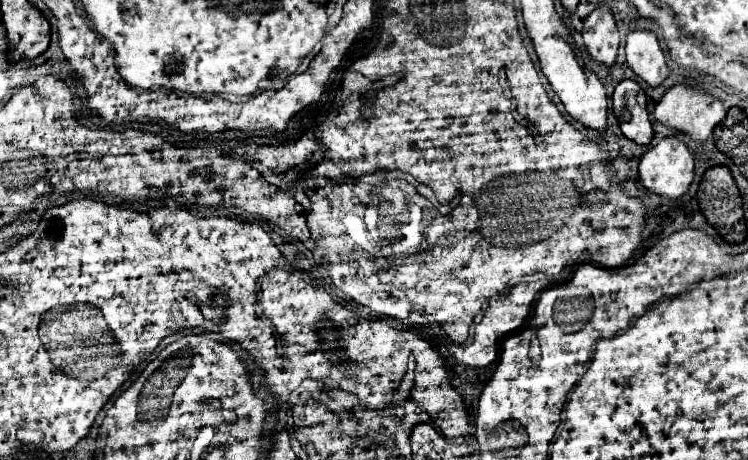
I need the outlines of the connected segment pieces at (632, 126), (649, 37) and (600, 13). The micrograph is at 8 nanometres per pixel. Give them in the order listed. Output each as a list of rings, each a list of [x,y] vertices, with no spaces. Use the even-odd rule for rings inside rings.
[[[630,79],[618,83],[612,101],[614,101],[612,109],[624,137],[628,137],[638,145],[648,145],[654,137],[654,131],[648,117],[646,95],[640,89],[640,85]]]
[[[632,31],[626,39],[628,67],[650,87],[658,87],[668,77],[668,67],[660,43],[652,31]]]
[[[608,9],[592,11],[592,15],[584,21],[584,45],[590,57],[602,65],[612,67],[618,55],[618,29],[614,15]]]

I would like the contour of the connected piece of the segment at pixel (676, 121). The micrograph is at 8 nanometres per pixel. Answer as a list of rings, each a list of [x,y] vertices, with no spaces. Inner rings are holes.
[[[674,85],[672,89],[668,89],[668,93],[662,97],[662,101],[654,109],[654,119],[658,123],[662,123],[670,129],[676,129],[680,133],[686,133],[694,141],[700,141],[700,143],[704,143],[712,135],[714,127],[724,117],[726,117],[726,109],[716,97],[702,93],[702,91],[696,91],[692,87],[686,87],[686,85]]]

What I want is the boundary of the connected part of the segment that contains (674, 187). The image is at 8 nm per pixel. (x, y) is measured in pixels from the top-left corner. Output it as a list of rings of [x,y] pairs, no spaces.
[[[676,137],[662,139],[640,159],[640,183],[660,197],[680,199],[694,177],[694,159],[688,147]]]

